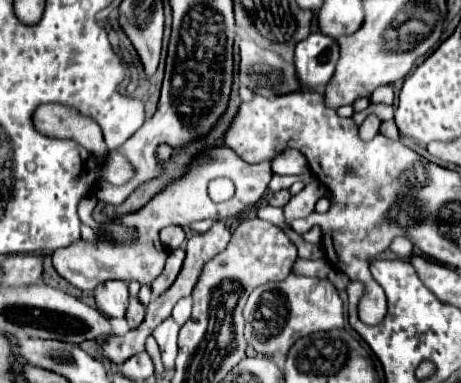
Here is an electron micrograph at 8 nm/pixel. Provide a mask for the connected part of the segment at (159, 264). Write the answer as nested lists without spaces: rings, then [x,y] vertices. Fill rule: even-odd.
[[[229,146],[213,148],[209,154],[197,158],[181,180],[173,182],[169,188],[165,188],[161,194],[157,194],[147,206],[143,206],[135,214],[129,214],[129,216],[117,220],[117,224],[137,228],[139,240],[135,244],[113,244],[103,236],[99,236],[101,244],[83,244],[83,240],[79,240],[77,244],[71,244],[69,248],[61,248],[61,250],[53,252],[53,268],[71,286],[75,286],[83,292],[93,292],[99,284],[103,284],[107,280],[125,280],[125,282],[137,280],[141,286],[149,284],[163,272],[165,262],[167,262],[167,250],[159,242],[161,228],[171,225],[189,226],[192,222],[205,220],[205,218],[227,220],[227,218],[239,214],[245,206],[261,200],[271,176],[273,176],[271,162],[249,164],[249,162],[241,160]],[[219,176],[233,180],[233,184],[237,188],[235,196],[223,204],[215,204],[207,194],[207,184]]]

